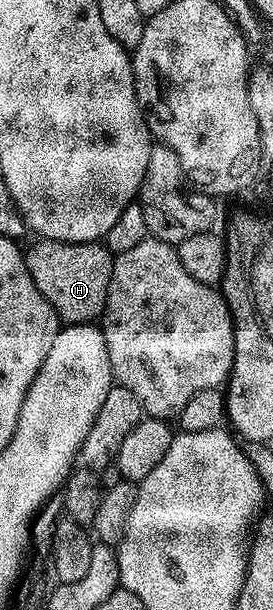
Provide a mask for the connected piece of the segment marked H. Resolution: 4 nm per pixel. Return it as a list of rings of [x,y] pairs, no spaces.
[[[44,238],[36,242],[38,244],[31,245],[25,252],[25,265],[31,274],[31,282],[39,286],[39,294],[43,294],[43,298],[47,298],[47,302],[51,302],[51,306],[57,312],[58,321],[66,325],[94,323],[105,310],[107,290],[111,282],[111,270],[115,259],[114,253],[110,252],[101,242],[80,244],[79,242],[63,242]]]

